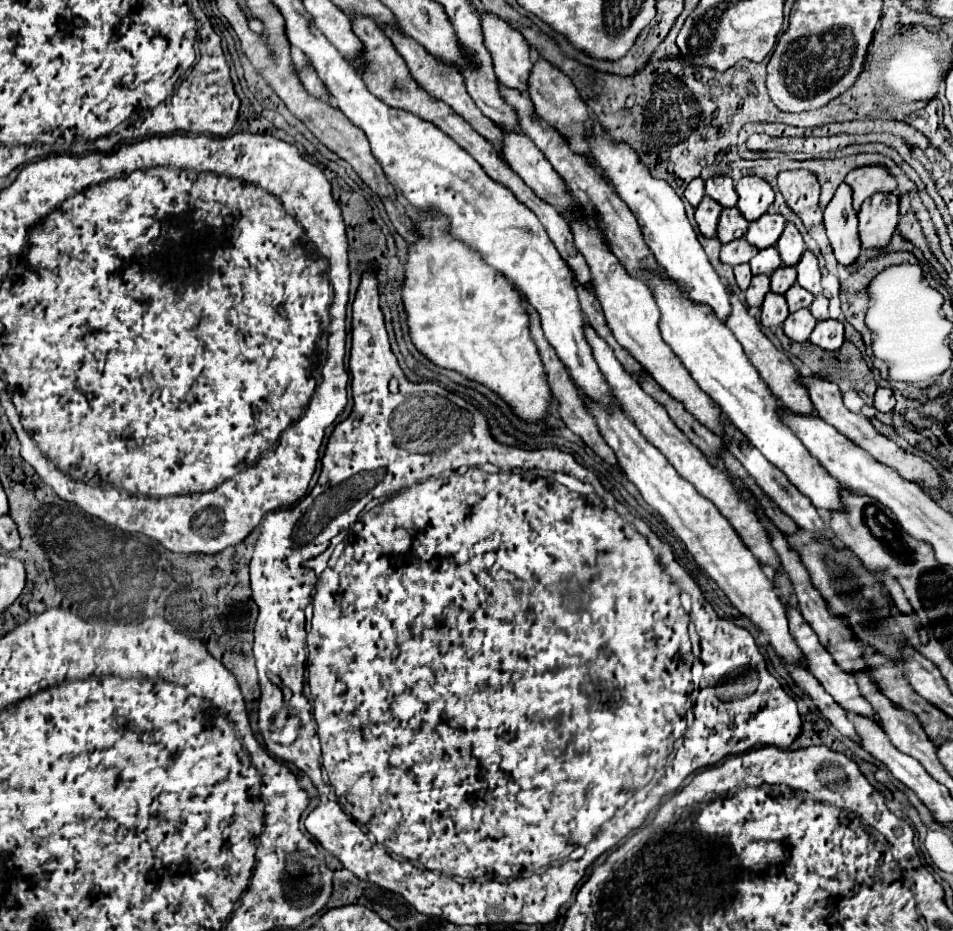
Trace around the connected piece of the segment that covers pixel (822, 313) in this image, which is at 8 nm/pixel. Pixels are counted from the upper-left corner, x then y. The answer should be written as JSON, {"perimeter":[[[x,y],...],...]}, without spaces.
{"perimeter":[[[816,296],[816,300],[810,306],[810,312],[816,320],[828,320],[828,298],[826,296]]]}

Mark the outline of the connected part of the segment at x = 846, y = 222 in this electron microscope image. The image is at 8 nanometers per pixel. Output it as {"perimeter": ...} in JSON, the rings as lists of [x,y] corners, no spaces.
{"perimeter":[[[840,184],[836,196],[830,200],[824,210],[824,224],[838,264],[854,264],[860,256],[860,240],[856,228],[858,216],[852,208],[852,192],[848,184]]]}

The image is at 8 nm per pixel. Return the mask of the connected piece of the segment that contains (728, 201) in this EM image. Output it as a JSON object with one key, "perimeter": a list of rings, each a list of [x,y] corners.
{"perimeter":[[[716,176],[706,180],[706,196],[716,200],[724,208],[734,208],[738,202],[738,194],[734,190],[732,178],[728,176]]]}

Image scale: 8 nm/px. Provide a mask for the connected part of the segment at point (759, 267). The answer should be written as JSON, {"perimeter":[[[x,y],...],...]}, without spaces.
{"perimeter":[[[776,246],[772,248],[764,248],[758,252],[758,256],[750,262],[750,268],[752,268],[752,274],[772,274],[776,268],[780,268],[782,260],[780,260],[780,254],[776,250]]]}

